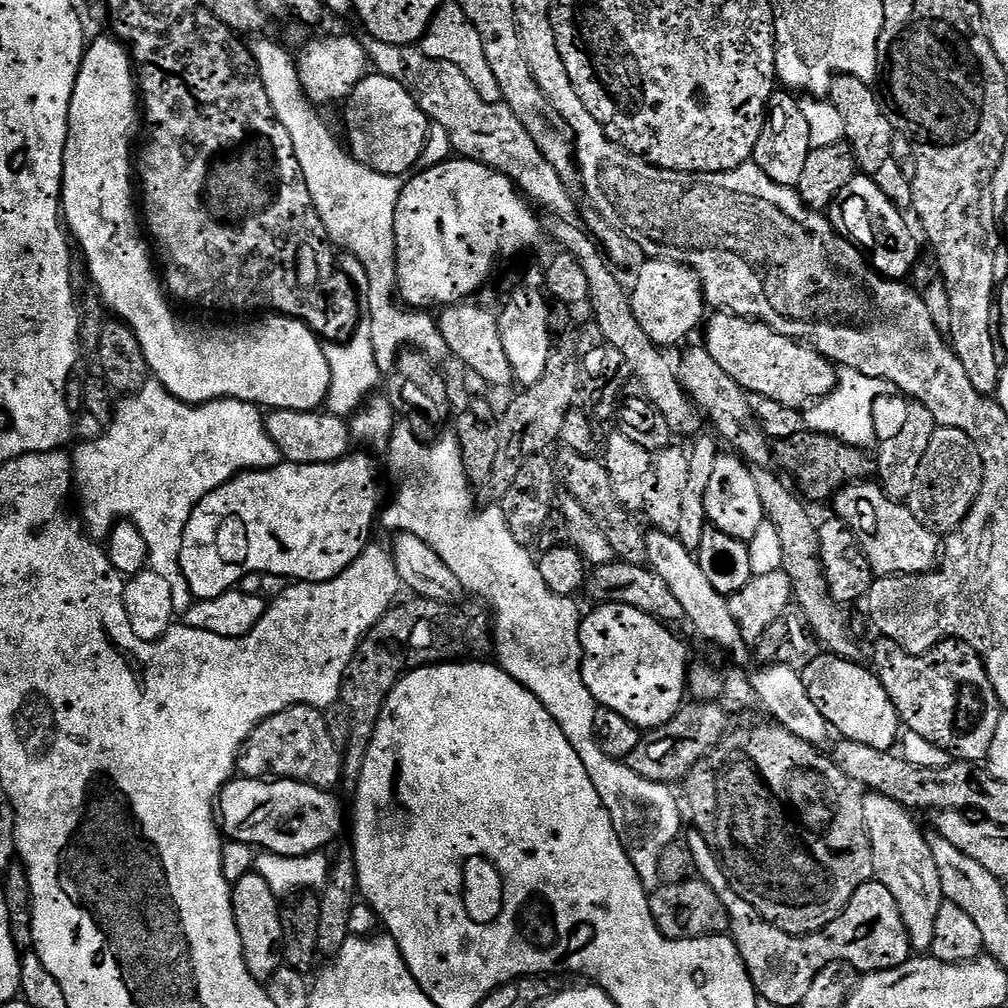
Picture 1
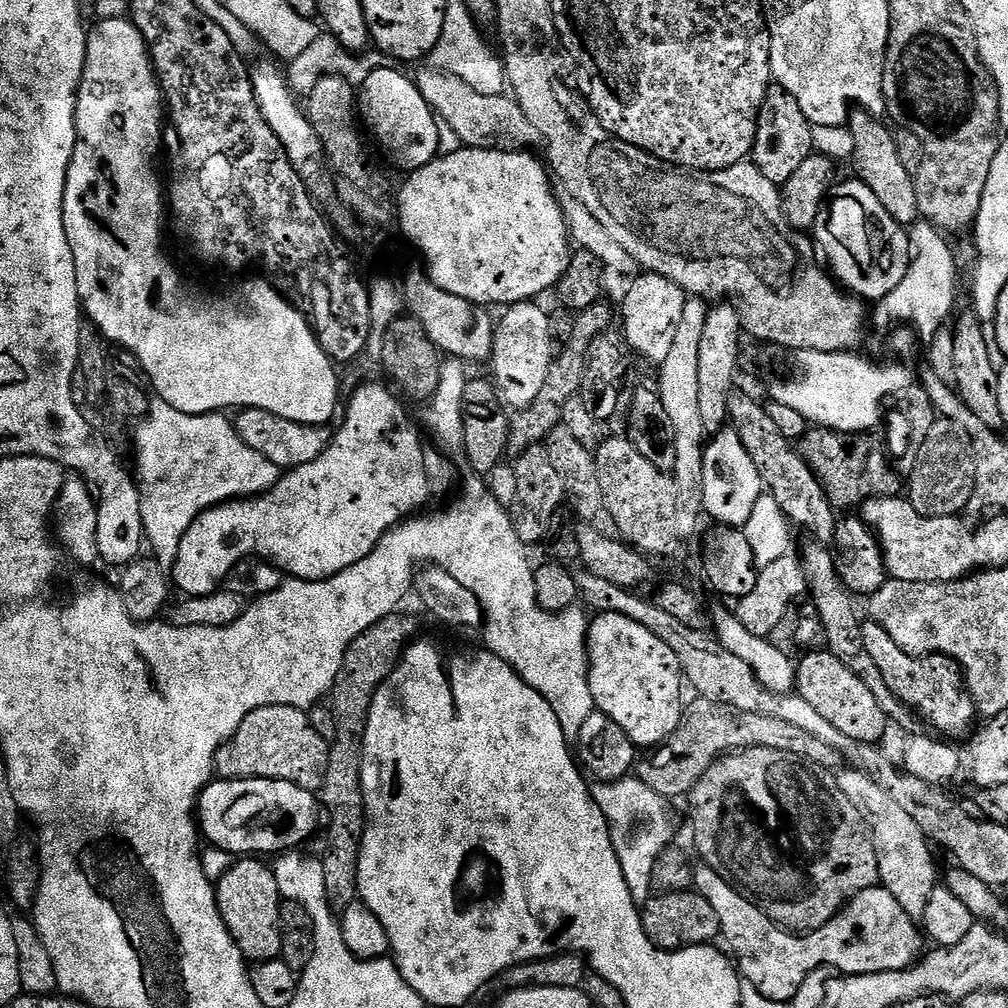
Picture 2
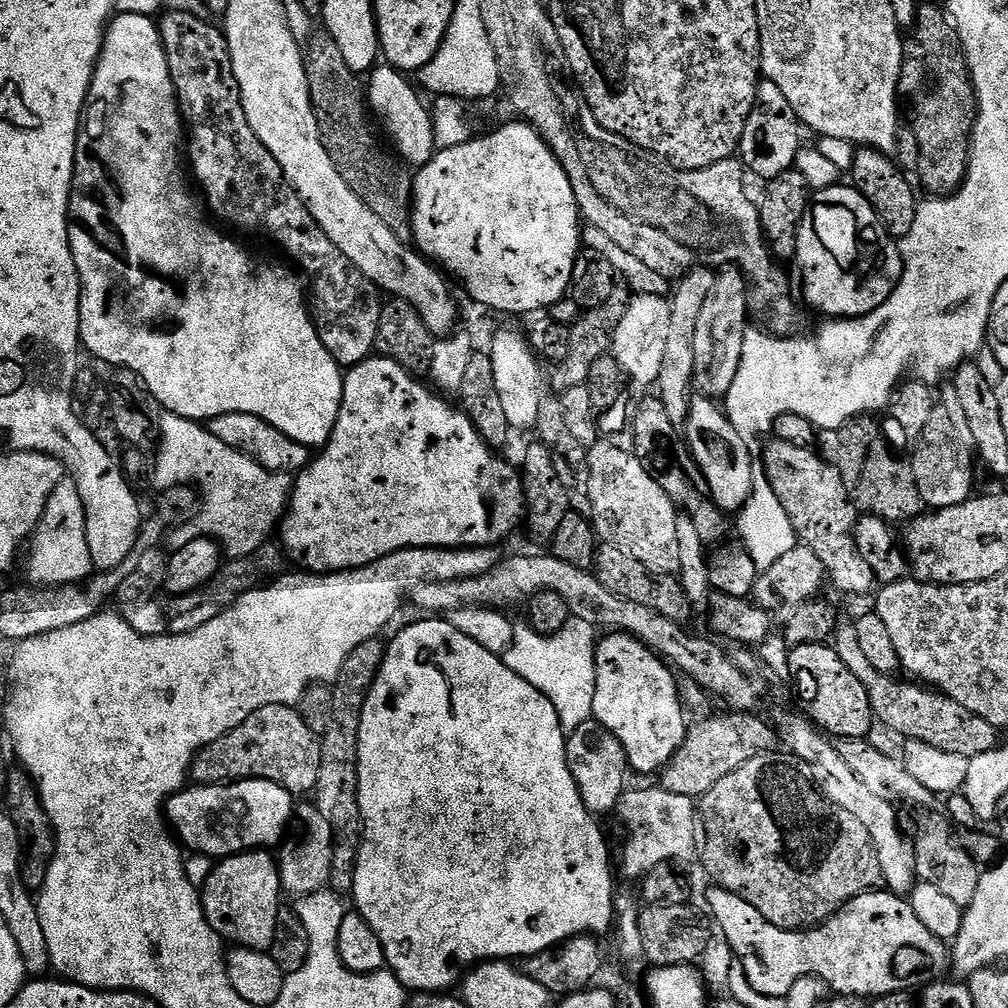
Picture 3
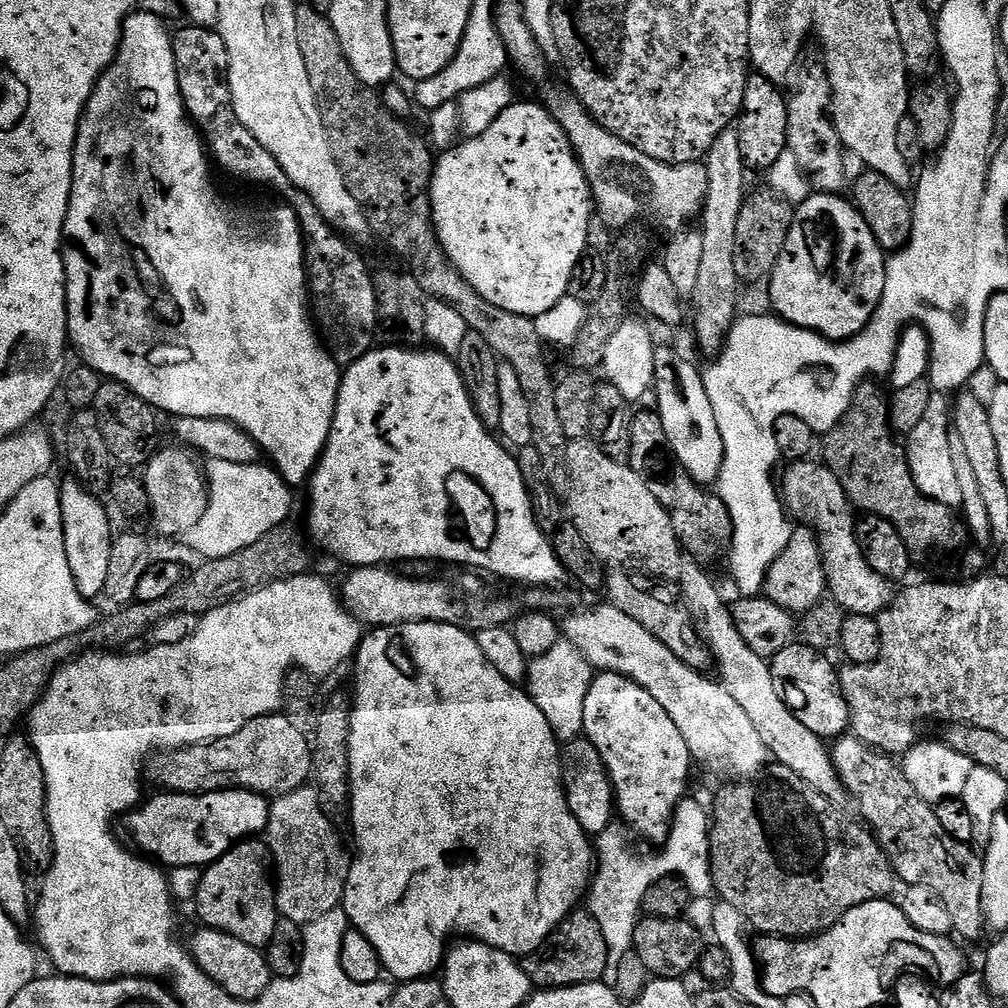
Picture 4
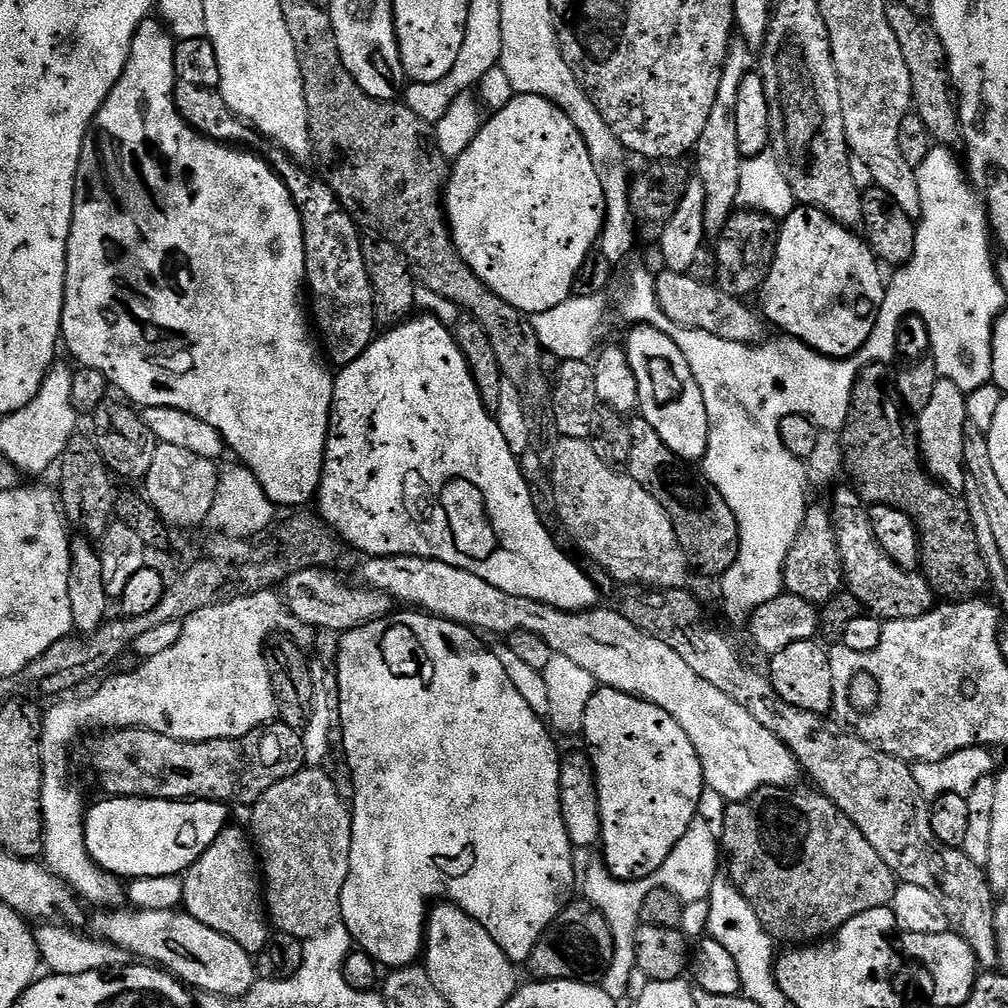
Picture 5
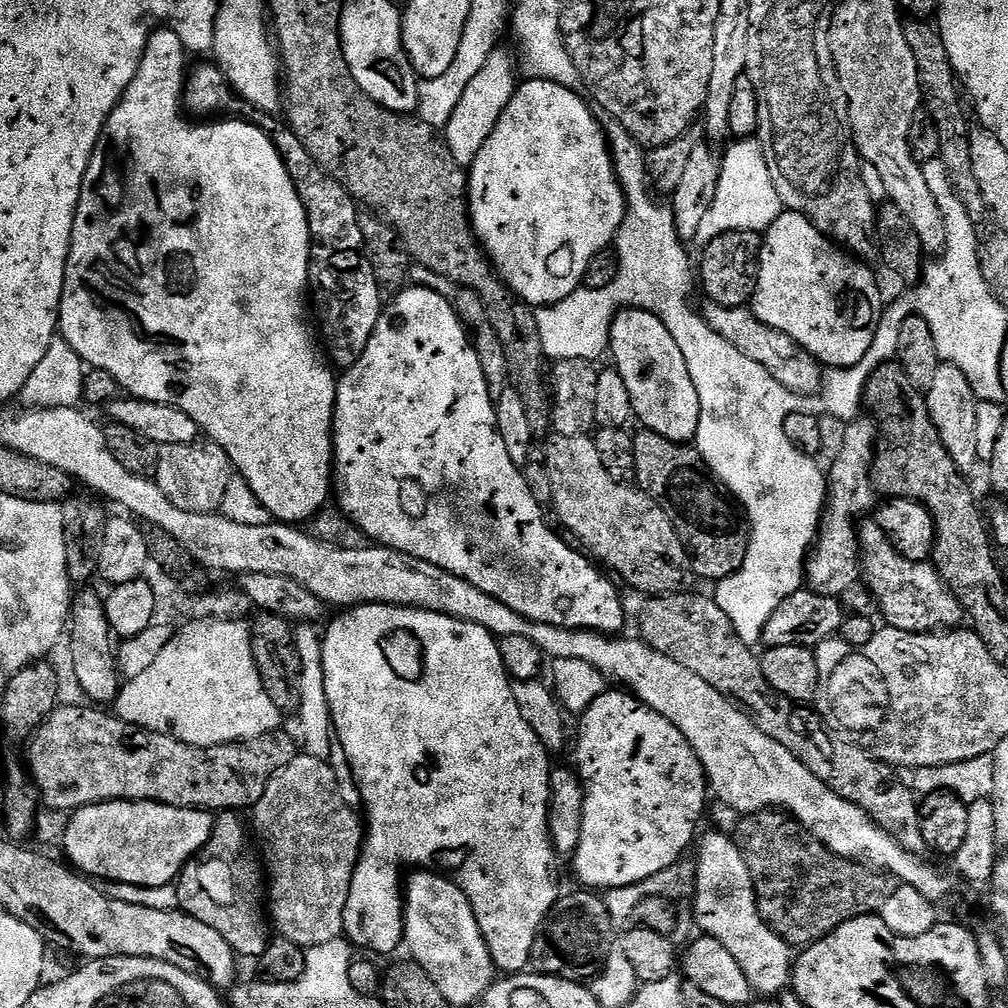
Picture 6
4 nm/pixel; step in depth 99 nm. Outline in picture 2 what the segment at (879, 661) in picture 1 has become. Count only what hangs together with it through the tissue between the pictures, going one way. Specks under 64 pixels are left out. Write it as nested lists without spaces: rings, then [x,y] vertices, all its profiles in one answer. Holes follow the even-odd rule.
[[[871,622],[862,623],[861,640],[866,654],[882,672],[886,685],[923,723],[925,720],[930,727],[937,728],[932,730],[940,734],[971,730],[972,723],[978,720],[978,713],[972,695],[968,692],[963,671],[956,661],[935,654],[927,656],[906,654],[893,642],[890,634],[882,630],[882,626]]]

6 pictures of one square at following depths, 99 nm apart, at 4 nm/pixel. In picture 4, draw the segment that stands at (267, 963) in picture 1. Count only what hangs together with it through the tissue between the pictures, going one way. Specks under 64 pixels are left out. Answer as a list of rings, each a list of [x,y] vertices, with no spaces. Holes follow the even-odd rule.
[[[249,838],[241,840],[222,858],[203,869],[204,877],[196,888],[196,912],[200,915],[200,924],[205,928],[213,928],[216,932],[230,934],[238,938],[238,942],[246,942],[246,946],[267,949],[270,938],[274,938],[274,926],[278,919],[276,911],[276,886],[270,875],[270,853],[263,839]]]

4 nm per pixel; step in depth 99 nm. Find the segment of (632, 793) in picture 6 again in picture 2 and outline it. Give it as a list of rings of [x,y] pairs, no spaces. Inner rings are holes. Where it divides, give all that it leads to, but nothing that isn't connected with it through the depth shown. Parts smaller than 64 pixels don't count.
[[[601,612],[595,619],[588,626],[588,681],[596,708],[614,718],[637,749],[655,749],[674,734],[682,715],[678,657],[632,618]]]

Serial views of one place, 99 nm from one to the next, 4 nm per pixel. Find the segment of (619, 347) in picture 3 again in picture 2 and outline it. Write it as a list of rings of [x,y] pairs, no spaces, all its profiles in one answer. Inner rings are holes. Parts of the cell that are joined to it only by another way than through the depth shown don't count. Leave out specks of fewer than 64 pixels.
[[[649,272],[640,274],[631,281],[628,293],[624,296],[624,337],[623,343],[633,353],[637,352],[652,366],[666,362],[666,353],[674,343],[674,334],[678,330],[678,321],[682,319],[682,310],[686,293],[666,277]]]

